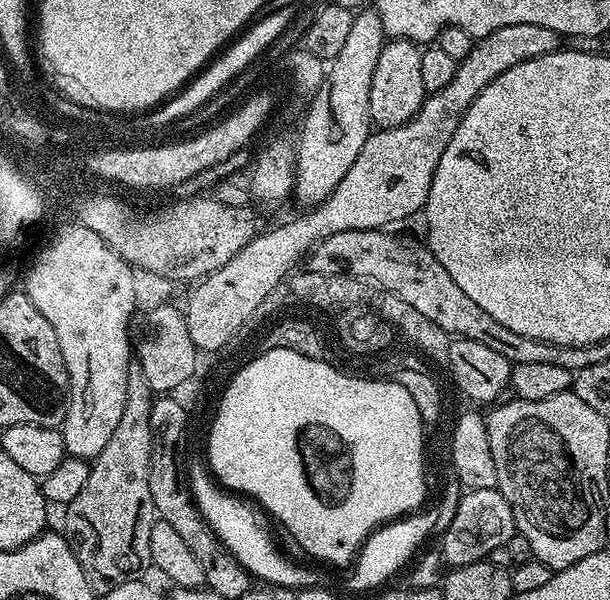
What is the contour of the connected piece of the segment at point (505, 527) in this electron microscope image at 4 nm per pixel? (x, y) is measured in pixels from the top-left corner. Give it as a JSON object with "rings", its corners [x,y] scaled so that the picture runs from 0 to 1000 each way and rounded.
{"rings":[[[769,815],[759,825],[762,828],[749,838],[734,868],[734,883],[728,888],[725,927],[734,945],[769,942],[798,932],[810,912],[831,908],[833,900],[848,887],[843,852],[818,815]]]}

